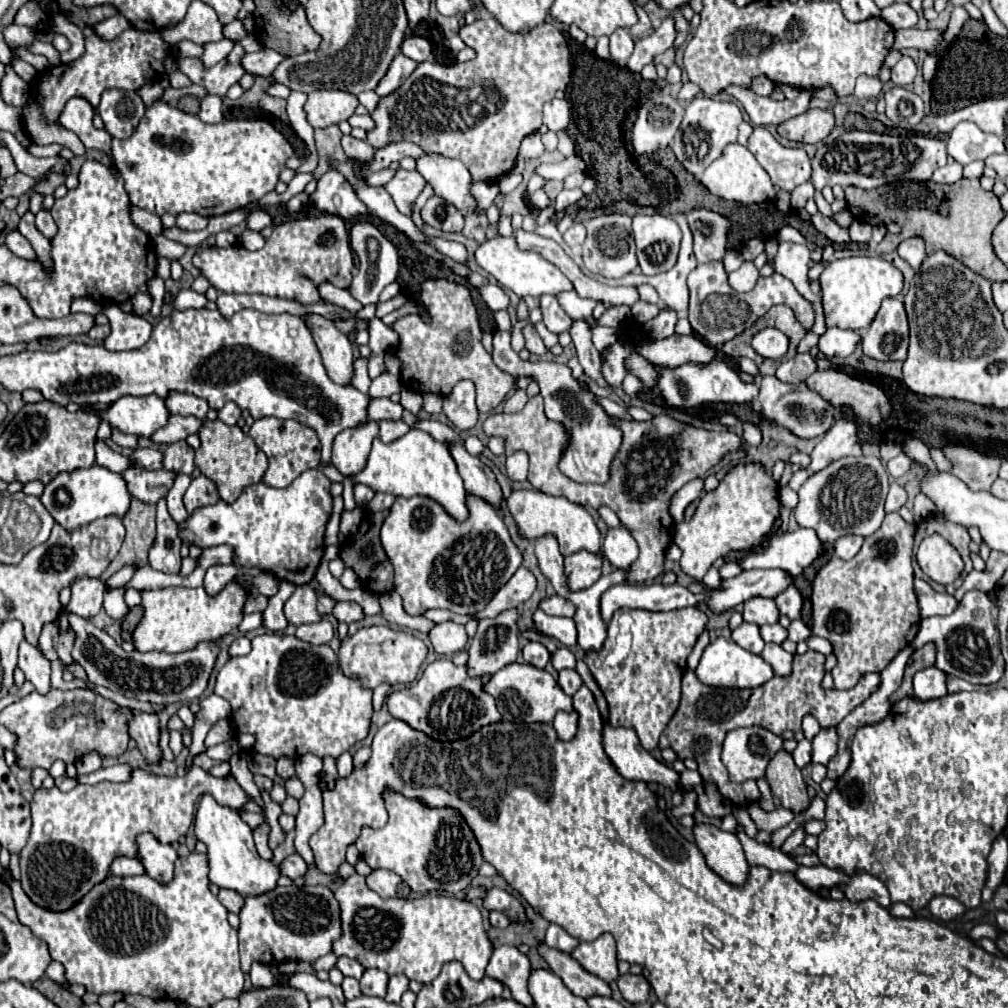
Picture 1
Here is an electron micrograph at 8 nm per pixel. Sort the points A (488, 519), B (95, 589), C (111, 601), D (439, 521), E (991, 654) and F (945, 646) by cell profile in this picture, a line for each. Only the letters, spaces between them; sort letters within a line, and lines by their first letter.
A D
B
C
E F

